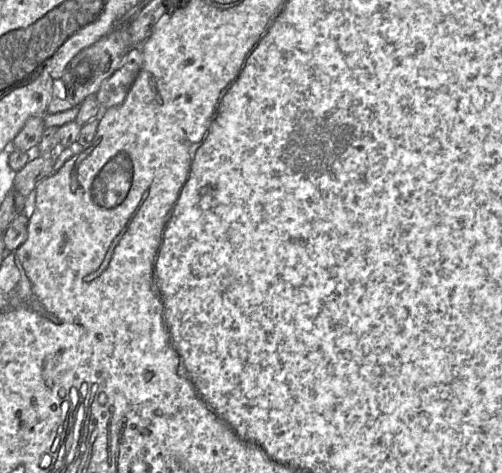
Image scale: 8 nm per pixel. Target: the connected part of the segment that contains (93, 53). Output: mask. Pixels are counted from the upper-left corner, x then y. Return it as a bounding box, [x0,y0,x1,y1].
[46,25,131,114]

